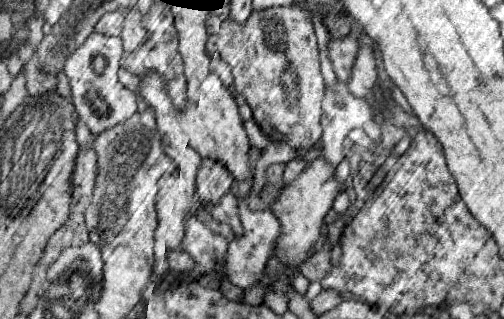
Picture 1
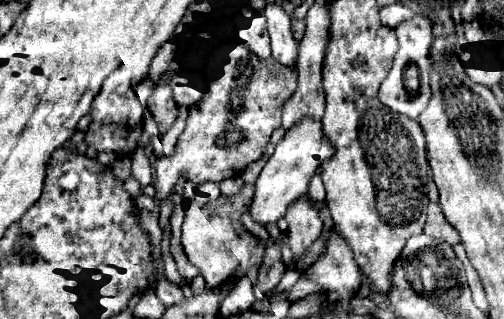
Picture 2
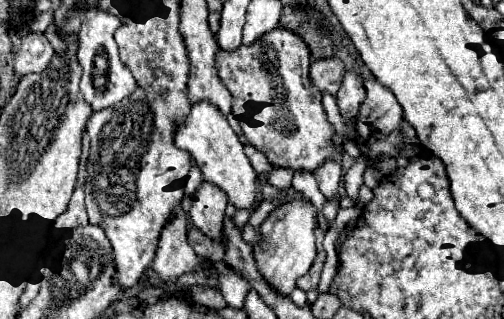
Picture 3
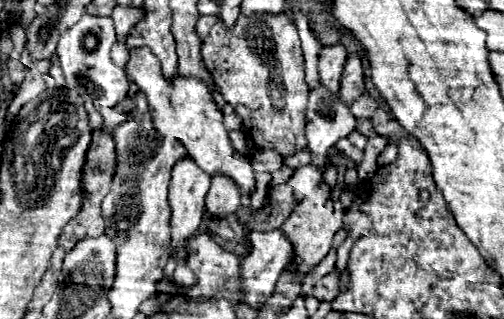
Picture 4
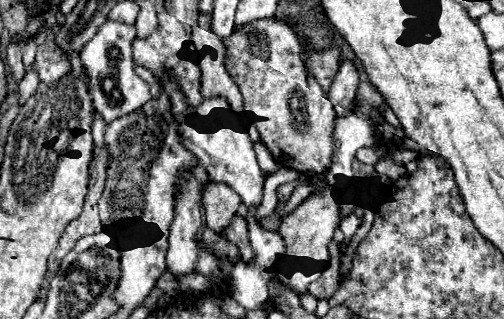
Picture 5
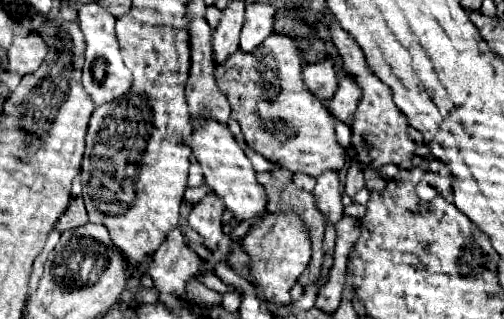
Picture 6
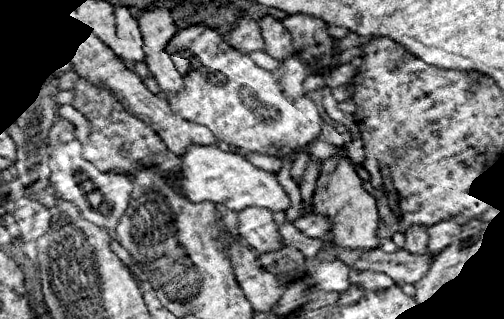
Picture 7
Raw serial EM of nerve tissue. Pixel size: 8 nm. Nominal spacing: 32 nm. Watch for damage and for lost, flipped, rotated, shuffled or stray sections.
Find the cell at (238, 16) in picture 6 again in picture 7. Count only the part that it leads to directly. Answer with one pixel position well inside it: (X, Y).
(170, 78)

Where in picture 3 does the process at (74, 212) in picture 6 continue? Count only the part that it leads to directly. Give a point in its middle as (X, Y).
(76, 217)

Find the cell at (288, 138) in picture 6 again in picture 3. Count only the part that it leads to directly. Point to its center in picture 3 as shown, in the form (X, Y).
(281, 112)

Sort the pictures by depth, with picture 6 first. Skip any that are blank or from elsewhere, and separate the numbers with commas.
6, 2, 3, 7, 5, 1, 4

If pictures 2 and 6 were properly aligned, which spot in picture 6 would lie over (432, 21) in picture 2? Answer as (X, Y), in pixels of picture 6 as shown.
(79, 11)

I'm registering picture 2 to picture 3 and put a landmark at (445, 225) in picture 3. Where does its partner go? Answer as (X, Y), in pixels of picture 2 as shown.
(50, 215)

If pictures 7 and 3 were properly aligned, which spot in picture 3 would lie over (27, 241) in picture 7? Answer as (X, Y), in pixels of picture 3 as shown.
(20, 69)

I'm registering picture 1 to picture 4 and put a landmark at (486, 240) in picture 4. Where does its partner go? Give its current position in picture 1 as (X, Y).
(500, 230)

